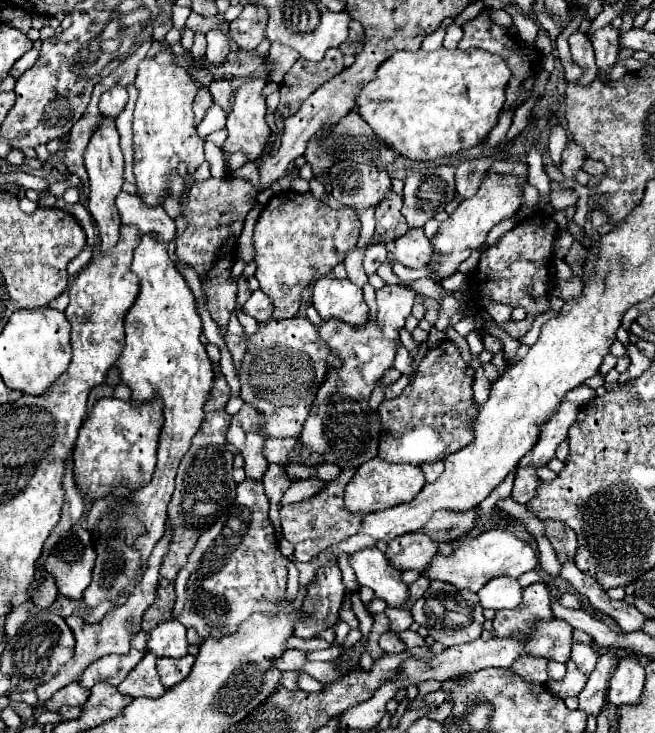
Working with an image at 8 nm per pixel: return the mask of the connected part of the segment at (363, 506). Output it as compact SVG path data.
M372 458L372 460L364 462L356 470L354 478L348 482L348 486L344 490L344 504L350 512L370 514L370 512L386 510L386 508L414 500L414 496L422 490L424 484L426 484L426 480L424 480L424 472L420 466L394 464L394 462L386 462L380 458Z

